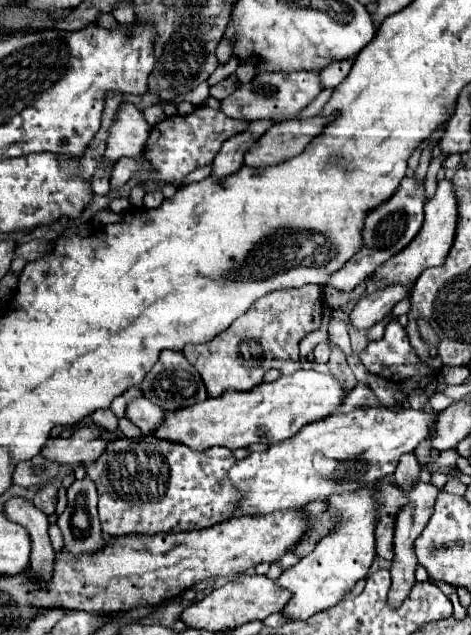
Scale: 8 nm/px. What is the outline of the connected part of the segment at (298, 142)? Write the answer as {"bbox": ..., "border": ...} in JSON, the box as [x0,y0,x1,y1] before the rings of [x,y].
{"bbox":[243,116,329,168],"border":[[[313,116],[309,120],[283,120],[271,130],[267,130],[251,150],[247,150],[243,162],[245,166],[255,168],[267,168],[273,164],[279,164],[283,160],[289,160],[305,150],[305,146],[321,134],[321,130],[327,126],[329,118]]]}

